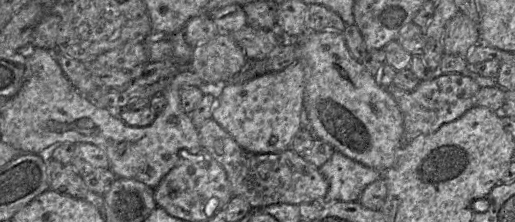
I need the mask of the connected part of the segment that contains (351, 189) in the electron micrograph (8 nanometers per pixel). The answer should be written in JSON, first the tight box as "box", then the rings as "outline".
{"box":[320,151,382,205],"outline":[[[339,151],[321,167],[320,173],[329,183],[325,205],[333,202],[356,202],[363,190],[382,177],[379,171],[367,167]]]}

